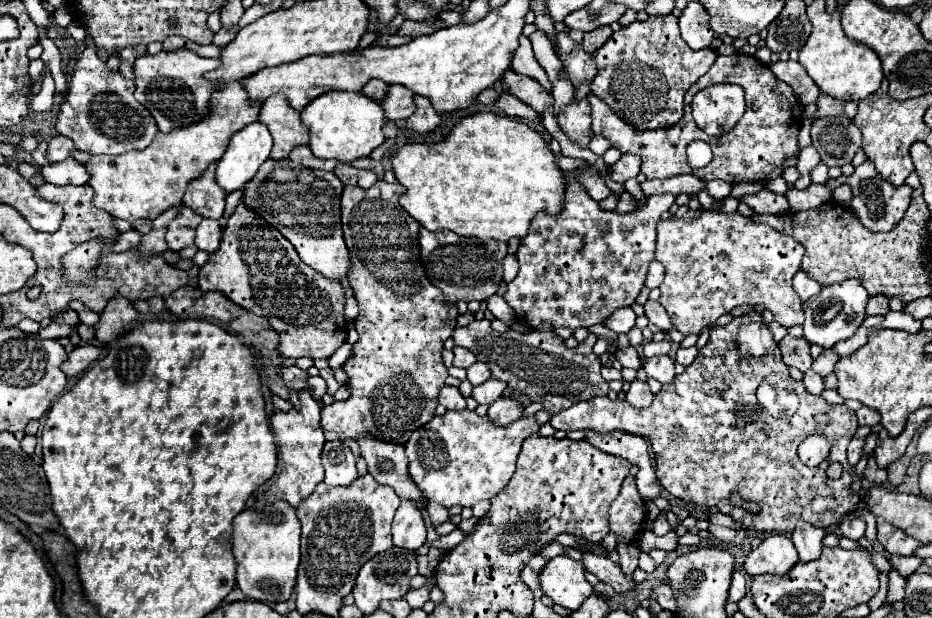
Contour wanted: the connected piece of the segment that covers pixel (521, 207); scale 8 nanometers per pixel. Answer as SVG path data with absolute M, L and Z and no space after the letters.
M477 112L461 118L453 130L435 144L407 142L393 156L391 166L405 192L399 204L427 230L451 230L459 236L475 236L479 240L509 240L513 236L527 236L529 224L535 214L547 208L549 214L557 214L563 208L565 180L555 156L541 138L539 132L525 122L501 116L495 112Z

